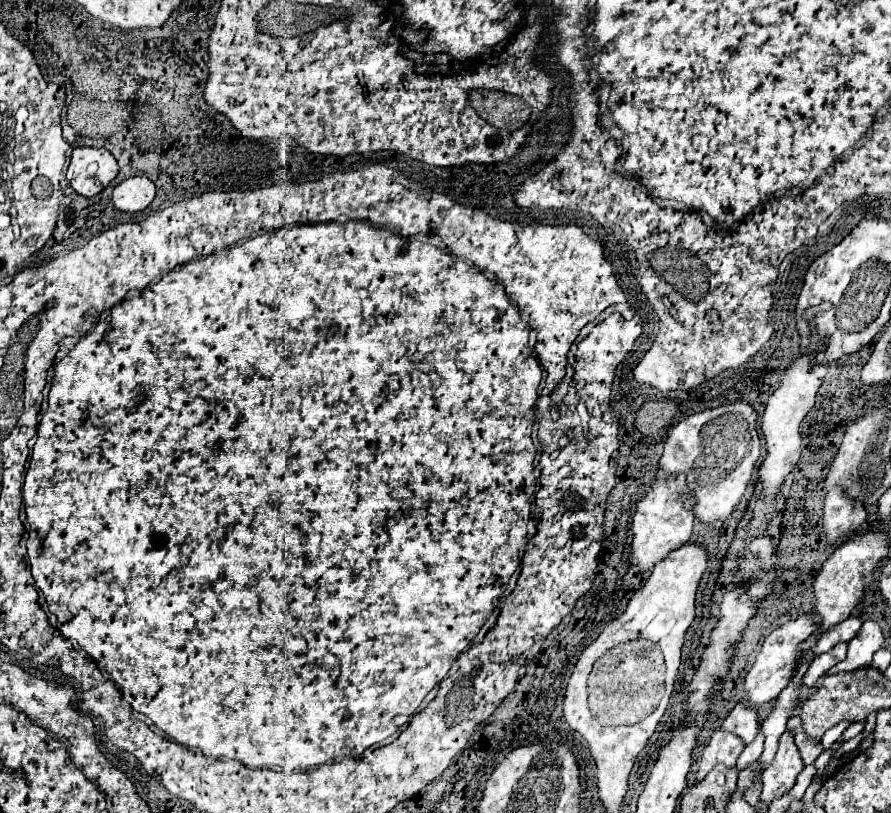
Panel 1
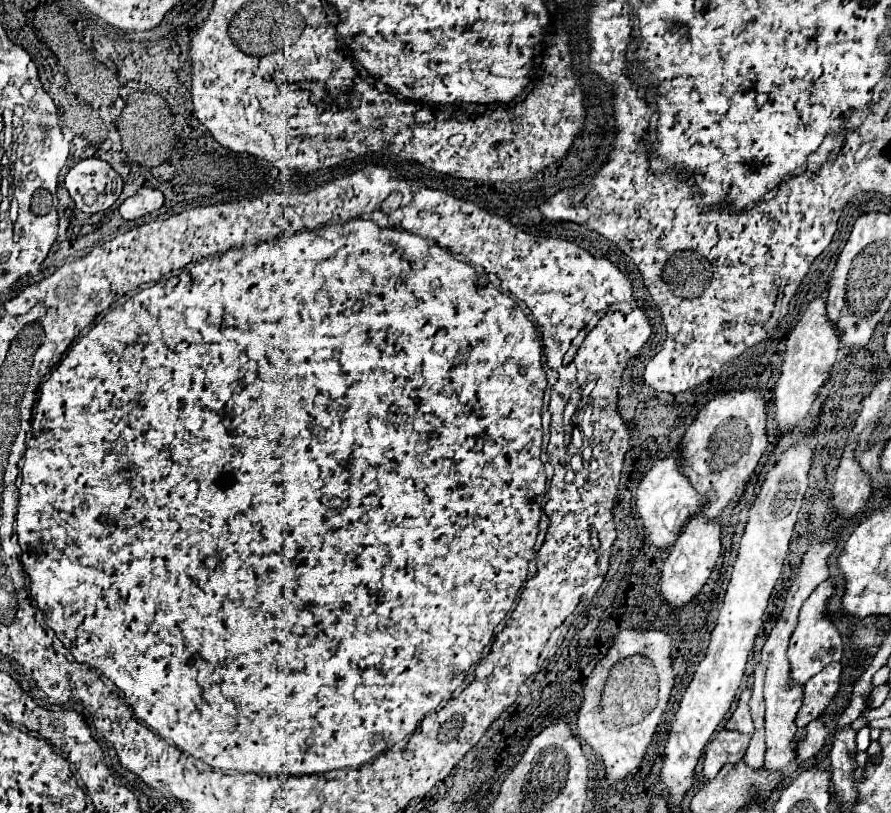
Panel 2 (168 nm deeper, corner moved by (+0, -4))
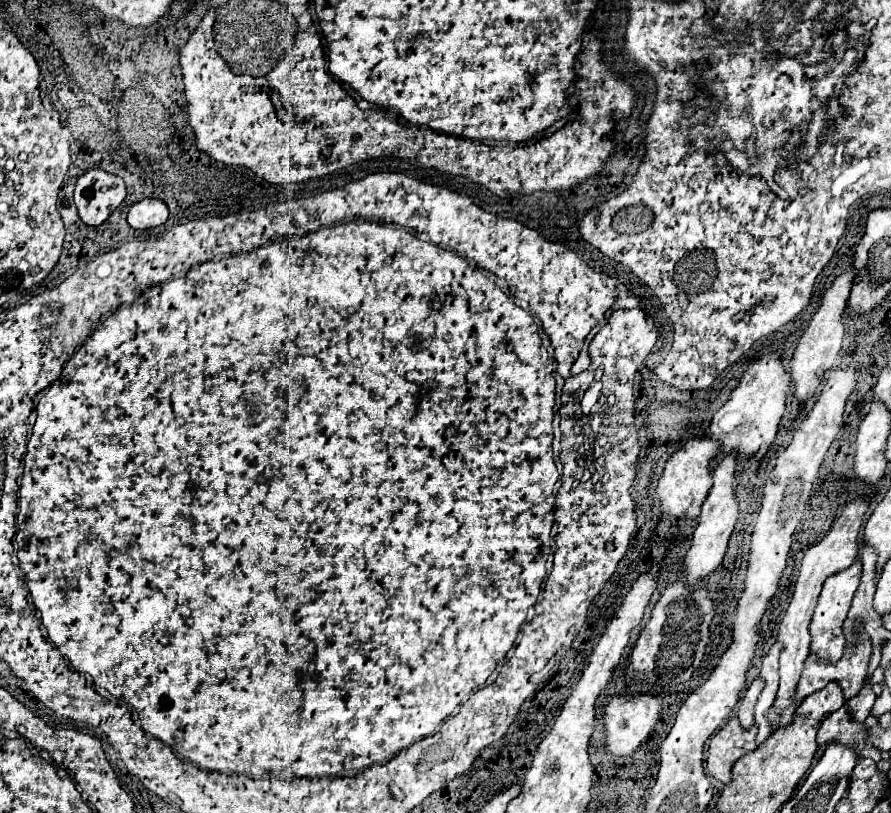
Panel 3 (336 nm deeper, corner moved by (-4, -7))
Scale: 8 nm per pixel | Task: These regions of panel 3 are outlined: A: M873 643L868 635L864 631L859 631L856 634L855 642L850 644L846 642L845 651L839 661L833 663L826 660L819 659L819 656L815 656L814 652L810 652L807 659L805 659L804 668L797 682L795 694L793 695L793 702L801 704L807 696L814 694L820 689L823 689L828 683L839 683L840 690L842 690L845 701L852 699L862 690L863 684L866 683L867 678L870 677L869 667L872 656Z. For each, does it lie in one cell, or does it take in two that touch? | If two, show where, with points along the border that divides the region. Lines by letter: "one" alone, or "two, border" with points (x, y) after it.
A: one

